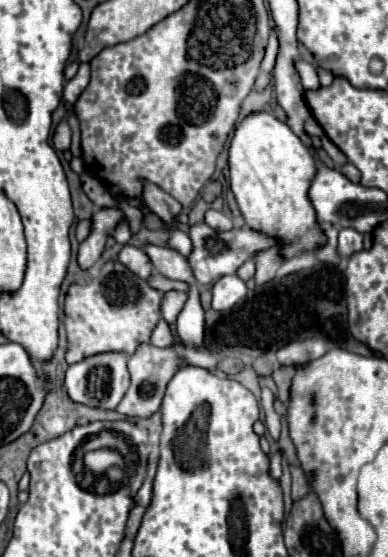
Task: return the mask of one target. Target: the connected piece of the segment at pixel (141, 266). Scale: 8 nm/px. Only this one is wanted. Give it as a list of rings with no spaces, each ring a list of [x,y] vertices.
[[[124,245],[117,259],[126,267],[130,267],[132,273],[140,275],[140,279],[148,279],[152,275],[152,263],[150,263],[148,255],[138,247]]]

